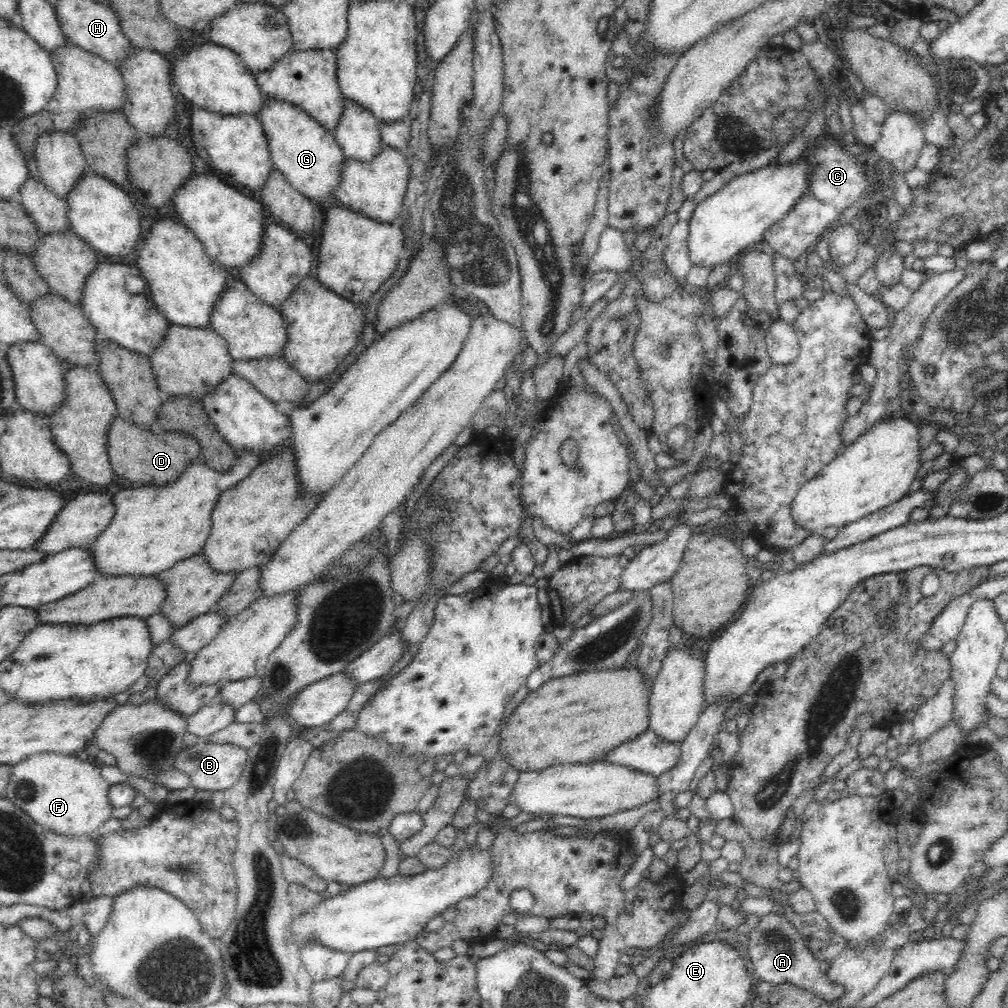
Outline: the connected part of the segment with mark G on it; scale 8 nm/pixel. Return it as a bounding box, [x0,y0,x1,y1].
[257,96,345,202]

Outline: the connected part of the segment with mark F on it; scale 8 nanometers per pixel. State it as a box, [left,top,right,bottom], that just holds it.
[3,752,112,837]

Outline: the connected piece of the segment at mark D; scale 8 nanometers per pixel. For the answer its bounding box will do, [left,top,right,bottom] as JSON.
[108,417,202,488]

